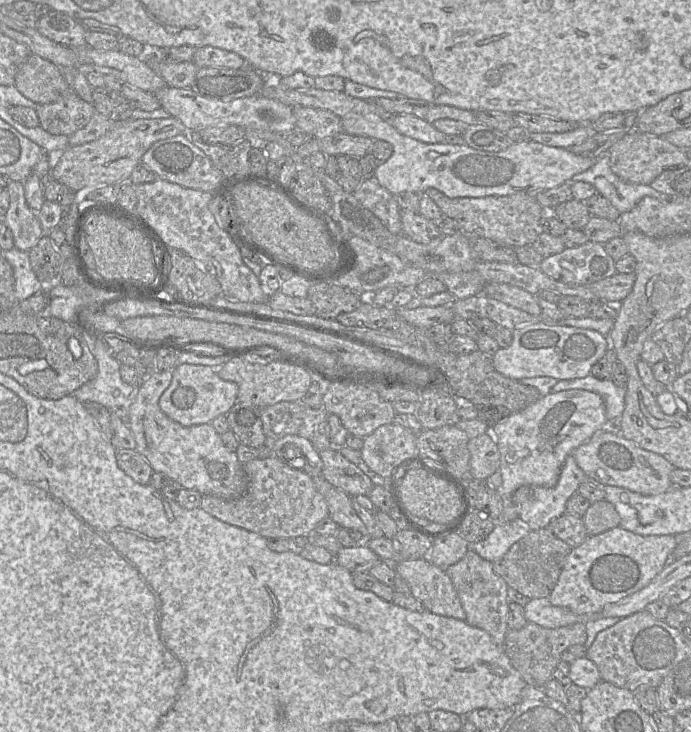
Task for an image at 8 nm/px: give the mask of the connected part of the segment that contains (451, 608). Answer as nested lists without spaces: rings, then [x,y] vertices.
[[[422,558],[392,565],[408,583],[411,595],[423,604],[425,610],[465,621],[466,613],[457,591],[443,569]]]

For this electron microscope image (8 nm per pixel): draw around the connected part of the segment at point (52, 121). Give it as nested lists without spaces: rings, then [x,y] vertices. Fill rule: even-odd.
[[[69,87],[57,101],[37,104],[35,111],[44,130],[53,135],[71,136],[90,121],[95,109]]]

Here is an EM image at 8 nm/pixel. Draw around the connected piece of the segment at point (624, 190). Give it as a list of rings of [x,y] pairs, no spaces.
[[[608,153],[599,156],[594,165],[586,171],[574,175],[572,182],[575,181],[593,185],[596,193],[608,199],[621,214],[633,209],[646,196],[672,200],[648,184],[628,183],[620,179],[610,168]]]

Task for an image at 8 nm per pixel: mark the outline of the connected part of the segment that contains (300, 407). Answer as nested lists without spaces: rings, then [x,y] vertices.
[[[300,400],[297,401],[282,401],[263,407],[261,413],[263,431],[266,437],[278,440],[286,435],[298,435],[308,439],[313,446],[318,450],[331,449],[331,441],[329,437],[329,426],[326,422],[328,412],[324,408],[311,408]]]

